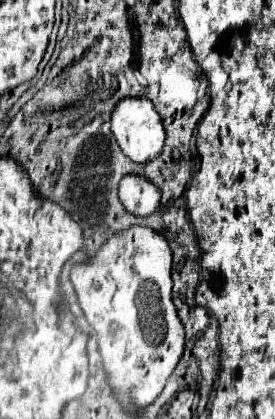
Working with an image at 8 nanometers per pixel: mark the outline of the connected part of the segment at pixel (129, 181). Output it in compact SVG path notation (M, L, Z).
M126 176L120 182L120 200L130 214L148 216L158 210L160 188L144 176Z

